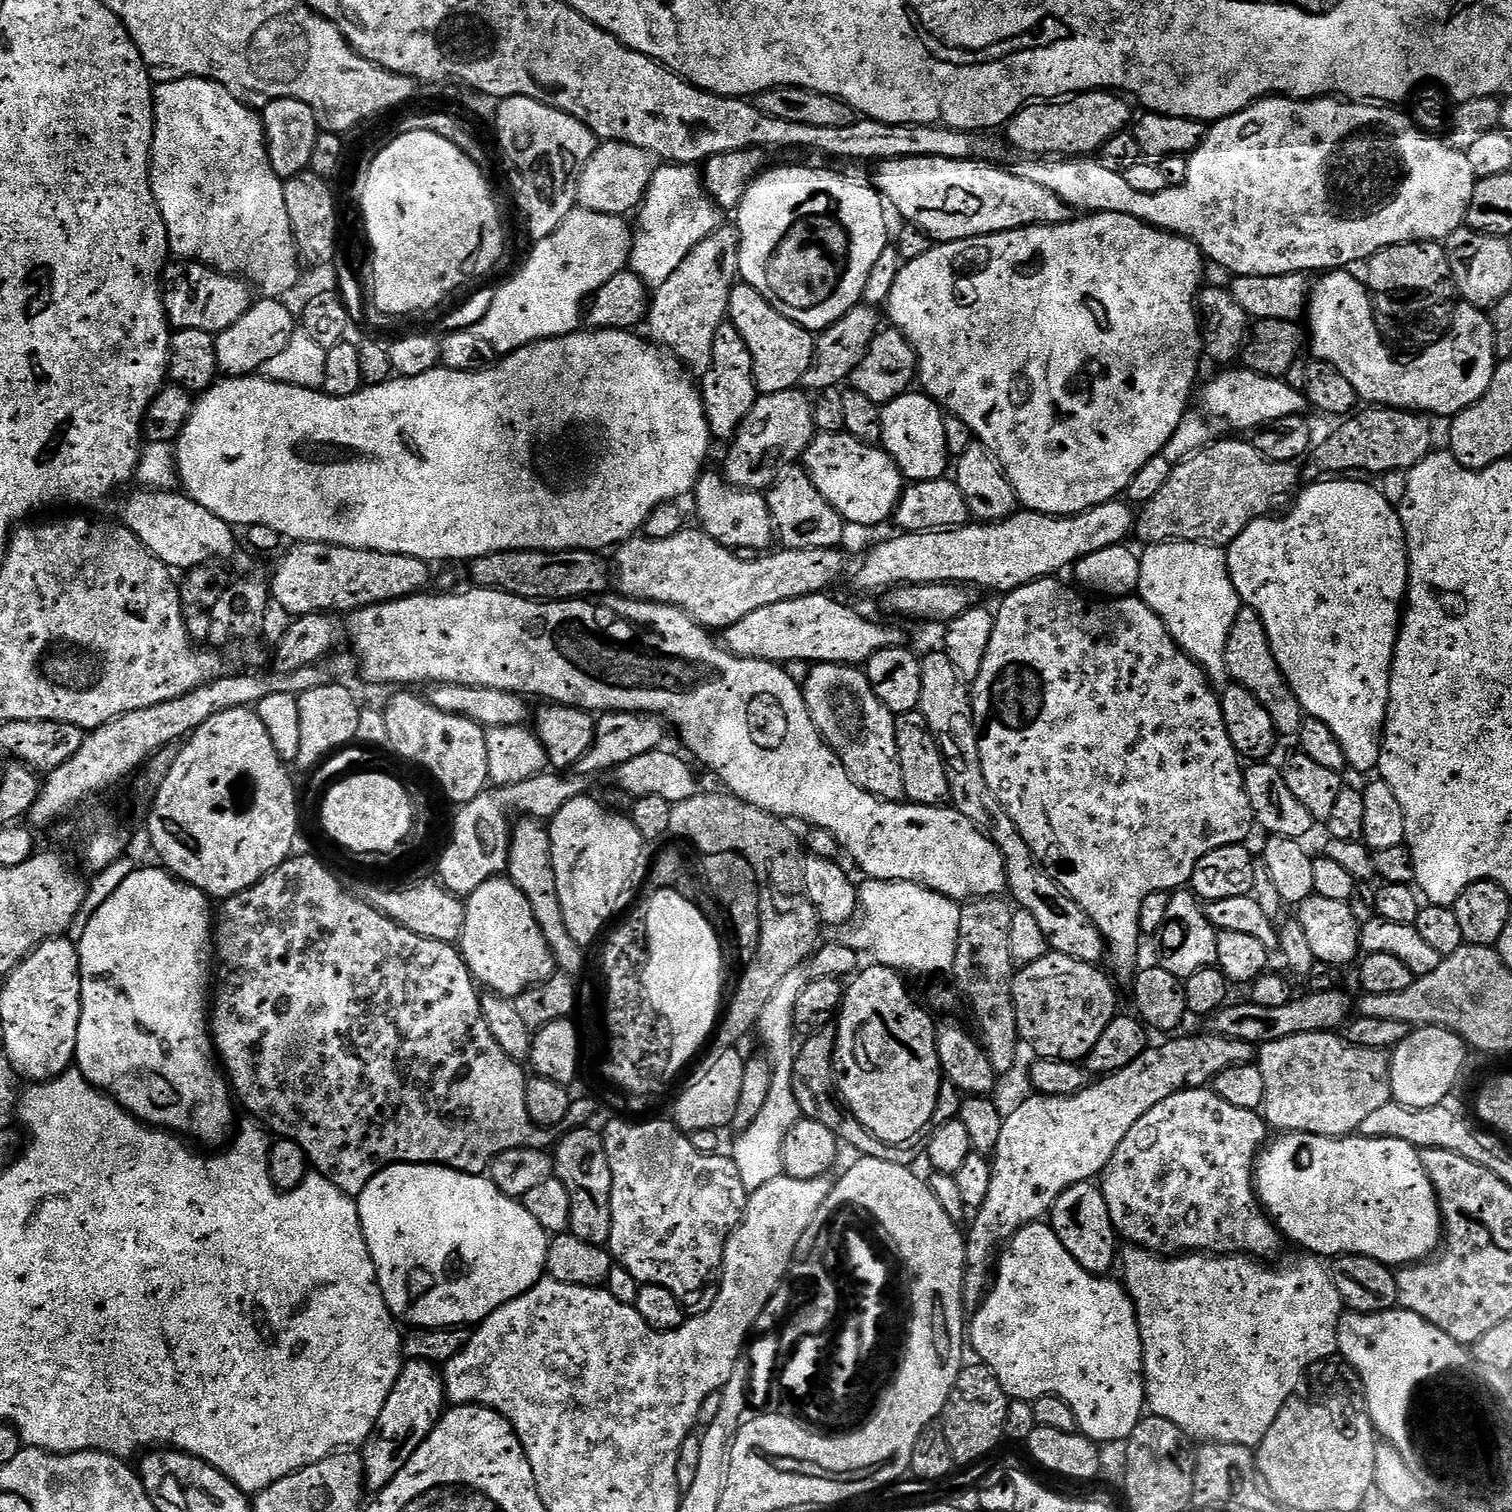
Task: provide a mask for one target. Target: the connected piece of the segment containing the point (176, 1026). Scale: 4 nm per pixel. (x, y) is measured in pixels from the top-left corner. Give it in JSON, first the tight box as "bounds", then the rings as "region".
{"bounds":[75,866,234,1150],"region":[[[155,866],[156,868],[140,868],[137,872],[132,872],[112,894],[97,908],[96,913],[88,920],[88,925],[84,928],[84,933],[78,939],[78,947],[80,949],[80,981],[82,982],[82,1018],[78,1022],[78,1046],[76,1047],[75,1067],[80,1067],[80,1072],[89,1080],[93,1089],[99,1090],[112,1097],[120,1107],[125,1108],[131,1116],[136,1117],[139,1123],[145,1126],[151,1126],[156,1130],[163,1130],[168,1134],[175,1134],[180,1138],[187,1138],[189,1141],[197,1140],[200,1144],[205,1144],[208,1150],[220,1150],[225,1147],[233,1139],[234,1124],[232,1128],[232,1104],[234,1105],[233,1097],[230,1095],[230,1084],[226,1079],[225,1073],[222,1071],[221,1065],[218,1063],[218,1053],[214,1047],[212,1033],[210,1031],[210,969],[214,964],[214,908],[210,905],[210,898],[202,890],[198,890],[192,884],[186,884],[183,880],[172,875],[171,872],[163,867]]]}

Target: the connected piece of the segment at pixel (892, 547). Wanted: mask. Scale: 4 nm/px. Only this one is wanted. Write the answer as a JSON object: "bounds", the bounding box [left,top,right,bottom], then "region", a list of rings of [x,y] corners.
{"bounds":[856,499,1134,594],"region":[[[1114,499],[1108,504],[1100,504],[1096,508],[1092,508],[1089,512],[1082,512],[1078,516],[1047,516],[1041,512],[1029,512],[1027,510],[1018,510],[1014,515],[1009,516],[1007,520],[1001,520],[995,524],[986,524],[983,522],[969,522],[963,528],[951,528],[949,532],[905,532],[896,534],[893,540],[888,540],[885,544],[880,544],[868,557],[864,560],[864,565],[856,572],[856,588],[860,592],[877,592],[883,594],[893,588],[898,588],[902,584],[959,584],[961,586],[973,586],[977,584],[980,588],[989,588],[992,592],[1000,592],[999,594],[1007,594],[1013,592],[1015,588],[1021,588],[1027,584],[1032,584],[1035,580],[1047,580],[1055,577],[1056,572],[1060,572],[1063,568],[1071,569],[1084,556],[1094,554],[1098,550],[1106,550],[1115,544],[1124,544],[1127,536],[1131,537],[1134,532],[1134,512],[1127,503],[1119,499]]]}

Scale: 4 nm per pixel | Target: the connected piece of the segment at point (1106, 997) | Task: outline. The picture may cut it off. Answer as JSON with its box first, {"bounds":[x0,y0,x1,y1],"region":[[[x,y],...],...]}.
{"bounds":[1012,951,1118,1061],"region":[[[1049,951],[1048,955],[1038,958],[1030,966],[1019,969],[1012,977],[1012,1001],[1016,1011],[1016,1031],[1019,1039],[1024,1040],[1037,1053],[1037,1057],[1046,1060],[1083,1061],[1094,1050],[1102,1032],[1118,1015],[1116,1008],[1116,988],[1100,973],[1095,964],[1070,958],[1066,954]]]}

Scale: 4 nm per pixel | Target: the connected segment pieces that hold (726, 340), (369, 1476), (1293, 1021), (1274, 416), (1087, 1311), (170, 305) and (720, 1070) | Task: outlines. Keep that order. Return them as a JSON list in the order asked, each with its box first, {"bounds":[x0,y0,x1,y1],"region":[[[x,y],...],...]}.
[{"bounds":[702,322,757,441],"region":[[[731,322],[718,326],[718,334],[714,334],[712,347],[712,364],[703,373],[702,395],[708,425],[717,441],[731,441],[742,426],[750,410],[756,405],[757,390],[754,382],[754,362],[750,358],[750,350],[746,350],[746,342],[742,342],[742,334],[738,334]]]},{"bounds":[362,1360,445,1494],"region":[[[408,1360],[400,1369],[394,1390],[390,1390],[390,1398],[386,1398],[386,1406],[382,1406],[382,1414],[378,1414],[374,1430],[362,1445],[364,1483],[369,1493],[379,1494],[390,1482],[394,1482],[394,1478],[398,1478],[398,1470],[402,1470],[402,1466],[410,1462],[414,1450],[426,1442],[445,1411],[441,1369],[425,1360]]]},{"bounds":[1211,990,1354,1046],"region":[[[1312,990],[1309,992],[1309,996],[1304,996],[1301,1000],[1300,997],[1293,998],[1286,1006],[1267,1008],[1251,1002],[1236,1005],[1233,1003],[1231,1006],[1225,1006],[1211,1017],[1211,1031],[1218,1036],[1234,1038],[1247,1044],[1259,1046],[1278,1042],[1282,1038],[1290,1038],[1294,1034],[1303,1032],[1330,1032],[1339,1029],[1339,1024],[1343,1025],[1353,1015],[1354,1000],[1351,1000],[1346,993],[1339,992],[1339,990],[1330,992]]]},{"bounds":[1204,370,1309,432],"region":[[[1224,370],[1217,380],[1212,380],[1204,388],[1204,408],[1209,421],[1217,420],[1228,428],[1244,432],[1247,428],[1259,430],[1266,424],[1273,424],[1282,418],[1298,416],[1309,407],[1303,392],[1294,390],[1287,379],[1275,376],[1259,376],[1257,372]]]},{"bounds":[970,1222,1146,1446],"region":[[[1037,1222],[1035,1224],[1027,1224],[1022,1231],[1013,1236],[1008,1241],[1006,1247],[1003,1249],[1002,1255],[998,1260],[998,1271],[994,1276],[994,1287],[989,1291],[988,1295],[984,1297],[984,1303],[979,1308],[975,1309],[973,1318],[970,1320],[970,1348],[977,1352],[979,1359],[983,1363],[988,1365],[988,1368],[998,1378],[998,1382],[1003,1386],[1004,1392],[1009,1398],[1014,1400],[1026,1400],[1033,1401],[1040,1396],[1057,1396],[1062,1398],[1062,1402],[1066,1402],[1070,1406],[1070,1410],[1074,1410],[1074,1418],[1078,1418],[1078,1426],[1080,1427],[1080,1435],[1087,1436],[1089,1440],[1093,1440],[1097,1446],[1105,1446],[1104,1444],[1116,1444],[1119,1442],[1127,1441],[1130,1434],[1134,1434],[1134,1426],[1138,1426],[1138,1422],[1145,1415],[1146,1412],[1146,1397],[1144,1394],[1144,1359],[1142,1358],[1142,1338],[1140,1337],[1140,1331],[1138,1330],[1138,1318],[1136,1317],[1136,1307],[1133,1306],[1132,1300],[1128,1297],[1127,1291],[1119,1279],[1108,1280],[1112,1278],[1105,1278],[1104,1276],[1093,1276],[1092,1273],[1087,1272],[1080,1263],[1072,1257],[1066,1250],[1066,1246],[1062,1246],[1062,1242],[1058,1242],[1058,1238],[1054,1234],[1054,1230],[1047,1223]]]},{"bounds":[162,262,254,334],"region":[[[195,262],[169,263],[162,277],[164,313],[168,315],[169,325],[173,329],[193,328],[219,334],[234,326],[234,322],[238,322],[238,318],[246,314],[246,310],[254,303],[251,291],[253,289],[249,281]]]},{"bounds":[670,1048,746,1134],"region":[[[731,1048],[725,1052],[716,1052],[713,1057],[709,1064],[701,1066],[700,1073],[681,1090],[680,1097],[670,1113],[676,1127],[685,1134],[698,1131],[715,1132],[724,1130],[724,1127],[727,1129],[738,1108],[746,1056],[740,1053],[740,1050]]]}]

